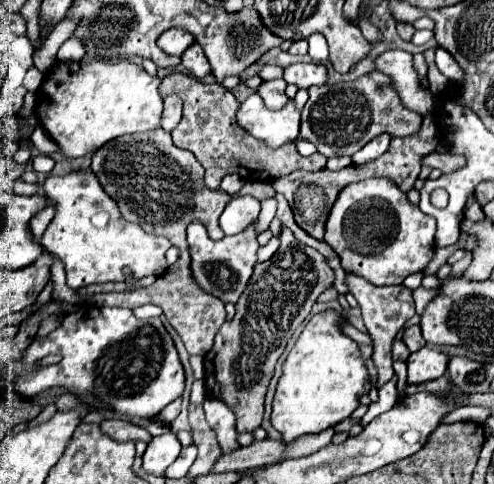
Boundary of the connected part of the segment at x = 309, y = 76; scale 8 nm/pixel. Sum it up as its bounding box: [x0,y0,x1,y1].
[283,63,327,87]

